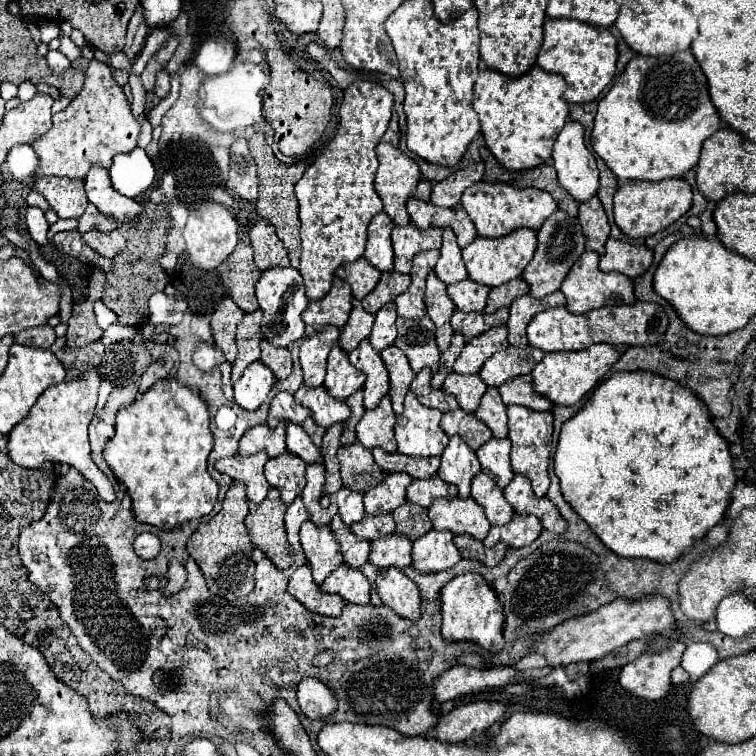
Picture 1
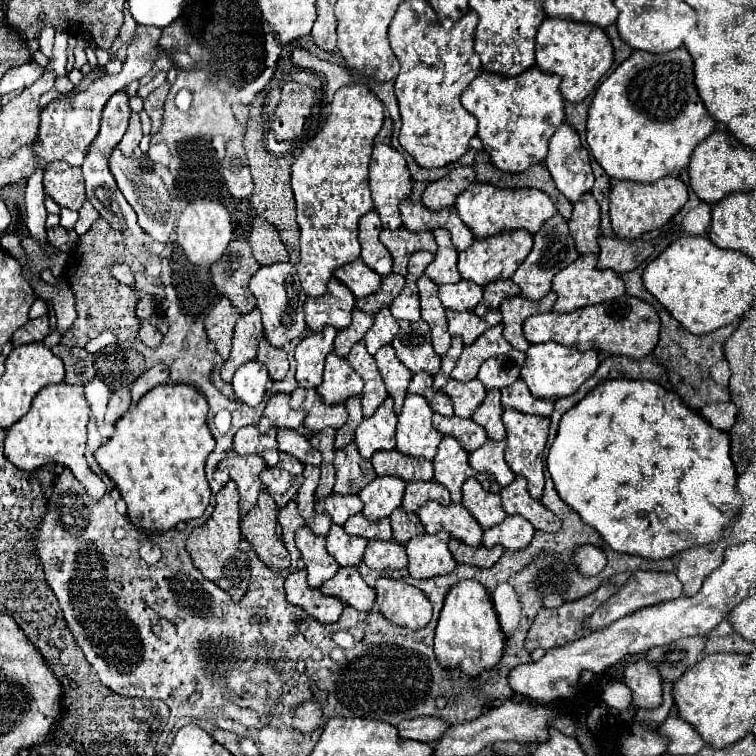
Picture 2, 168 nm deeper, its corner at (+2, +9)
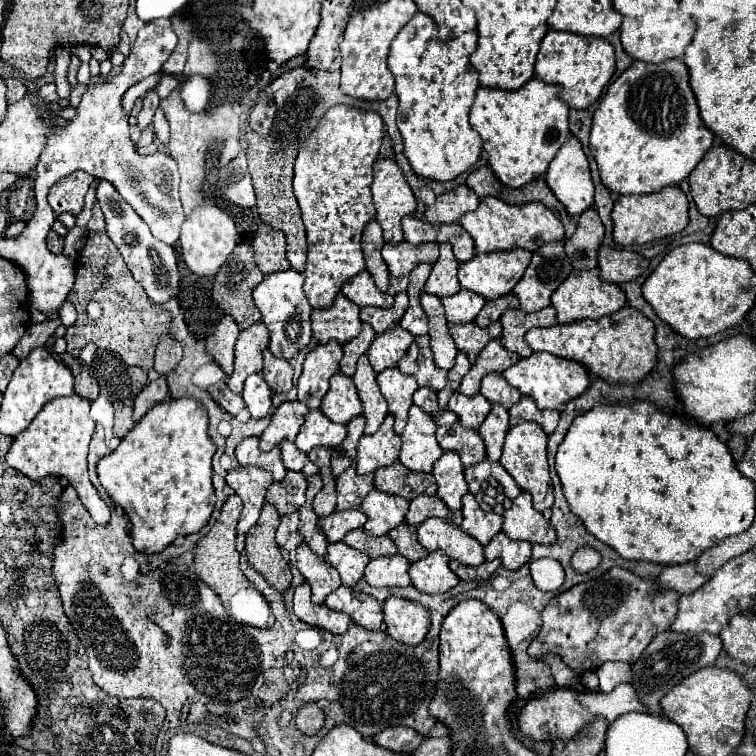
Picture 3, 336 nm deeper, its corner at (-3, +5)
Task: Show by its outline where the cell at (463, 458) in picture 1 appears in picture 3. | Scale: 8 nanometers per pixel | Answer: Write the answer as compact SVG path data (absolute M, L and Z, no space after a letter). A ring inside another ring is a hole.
M443 452L441 458L433 464L433 476L439 484L437 496L447 504L449 510L461 510L461 498L467 494L467 482L463 476L465 468L459 462L459 454Z

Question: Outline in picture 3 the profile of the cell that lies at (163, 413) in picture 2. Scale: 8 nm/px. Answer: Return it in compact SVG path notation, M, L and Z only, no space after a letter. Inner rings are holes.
M191 396L173 398L149 410L121 440L119 448L99 460L99 482L131 520L137 552L161 552L177 536L199 532L207 524L215 508L211 458L217 450L207 430L207 408L199 400Z

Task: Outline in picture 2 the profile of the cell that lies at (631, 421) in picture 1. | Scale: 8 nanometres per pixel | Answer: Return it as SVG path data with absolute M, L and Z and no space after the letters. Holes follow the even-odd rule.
M620 378L620 380L606 380L606 382L602 382L602 386L596 386L594 392L590 392L582 402L578 402L574 408L570 408L562 416L556 440L550 446L550 454L548 454L546 462L548 462L548 472L554 480L556 490L558 490L558 496L574 512L578 512L578 516L582 518L584 524L598 530L598 534L616 552L634 554L634 556L648 558L648 560L670 558L670 556L686 550L688 546L712 544L712 542L720 540L722 536L728 534L726 530L732 526L736 514L740 512L740 506L744 504L742 494L736 490L736 470L734 470L734 464L730 460L730 438L728 438L728 434L712 428L700 414L690 410L686 404L682 404L682 400L676 394L670 394L662 386L658 386L654 382L646 382L646 380L626 382L626 378Z

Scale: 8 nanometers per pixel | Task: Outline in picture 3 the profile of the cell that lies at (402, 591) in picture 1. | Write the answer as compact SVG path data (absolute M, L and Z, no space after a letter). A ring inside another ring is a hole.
M389 596L383 602L383 614L385 614L387 632L397 642L403 642L409 646L421 644L431 626L431 620L429 620L431 614L427 614L427 608L405 598Z

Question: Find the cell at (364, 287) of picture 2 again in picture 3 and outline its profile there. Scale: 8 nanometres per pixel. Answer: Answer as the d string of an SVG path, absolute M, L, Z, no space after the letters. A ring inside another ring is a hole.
M367 270L359 272L351 280L347 280L341 288L341 292L353 300L357 306L379 306L379 308L389 308L393 304L393 296L387 292L379 292L375 286L371 274Z

